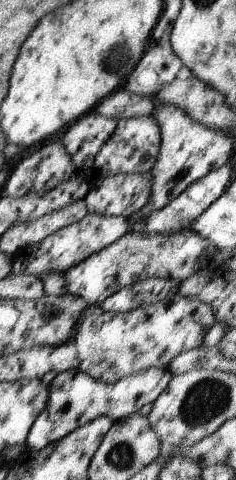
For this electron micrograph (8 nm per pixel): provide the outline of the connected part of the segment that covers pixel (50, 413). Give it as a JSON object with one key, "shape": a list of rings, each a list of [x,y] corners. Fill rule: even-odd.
{"shape":[[[146,368],[112,383],[101,382],[77,369],[60,372],[50,384],[49,403],[29,431],[25,446],[43,450],[100,416],[108,416],[115,424],[118,420],[129,419],[131,415],[139,413],[143,406],[153,404],[171,382],[172,373],[166,368]]]}

